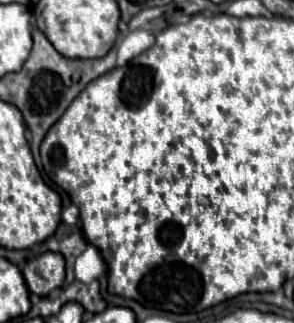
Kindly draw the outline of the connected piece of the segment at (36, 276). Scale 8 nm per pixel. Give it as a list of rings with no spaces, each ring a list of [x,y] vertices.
[[[44,252],[26,264],[22,274],[32,294],[48,296],[54,288],[60,288],[64,282],[64,256],[58,252]]]

